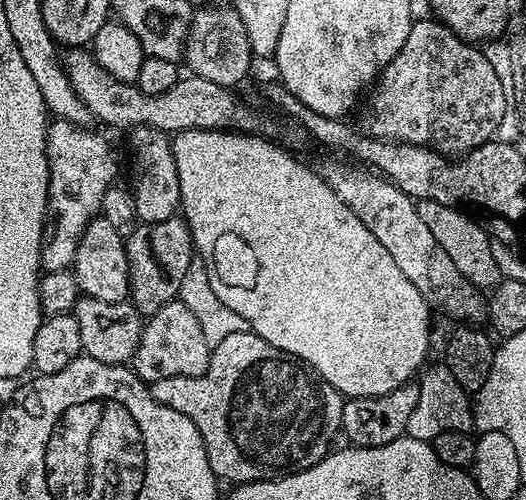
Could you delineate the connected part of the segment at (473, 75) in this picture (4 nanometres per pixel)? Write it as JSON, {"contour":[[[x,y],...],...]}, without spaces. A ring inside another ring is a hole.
{"contour":[[[435,19],[416,20],[412,24],[405,47],[401,47],[401,51],[397,51],[397,55],[393,55],[390,63],[380,71],[377,84],[370,93],[366,98],[367,106],[365,101],[363,114],[357,120],[362,132],[368,137],[386,141],[408,141],[411,145],[430,146],[444,155],[462,155],[492,140],[498,134],[495,132],[503,116],[509,113],[509,98],[484,50],[464,41],[457,34],[447,37],[447,26]]]}

